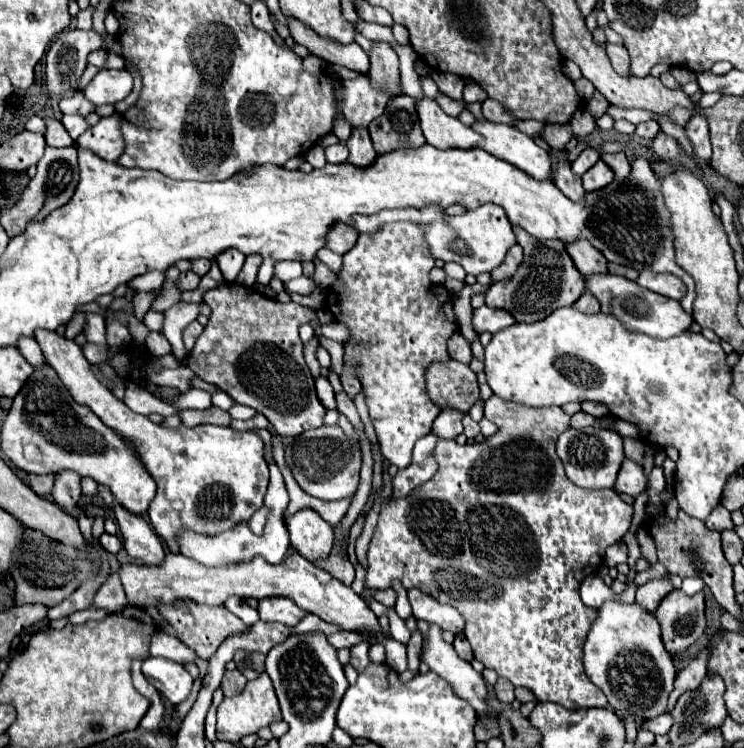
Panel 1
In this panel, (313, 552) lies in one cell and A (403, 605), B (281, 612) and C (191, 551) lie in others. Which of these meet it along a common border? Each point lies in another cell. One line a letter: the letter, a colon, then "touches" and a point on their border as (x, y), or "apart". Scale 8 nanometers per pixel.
A: apart
B: apart
C: touches (287, 531)

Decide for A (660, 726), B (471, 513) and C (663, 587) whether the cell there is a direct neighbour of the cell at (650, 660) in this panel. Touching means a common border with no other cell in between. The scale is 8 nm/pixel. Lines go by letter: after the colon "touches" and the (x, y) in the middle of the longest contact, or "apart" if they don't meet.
A: touches (654, 717)
B: touches (584, 665)
C: touches (643, 608)

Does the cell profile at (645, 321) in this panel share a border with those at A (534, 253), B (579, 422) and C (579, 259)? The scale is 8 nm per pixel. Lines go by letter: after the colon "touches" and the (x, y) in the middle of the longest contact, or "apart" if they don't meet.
A: touches (584, 282)
B: apart
C: touches (595, 274)

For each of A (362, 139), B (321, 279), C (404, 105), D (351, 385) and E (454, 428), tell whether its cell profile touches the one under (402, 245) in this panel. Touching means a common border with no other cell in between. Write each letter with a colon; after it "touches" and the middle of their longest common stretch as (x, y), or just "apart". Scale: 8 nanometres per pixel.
A: apart
B: touches (334, 281)
C: apart
D: touches (356, 374)
E: touches (434, 420)

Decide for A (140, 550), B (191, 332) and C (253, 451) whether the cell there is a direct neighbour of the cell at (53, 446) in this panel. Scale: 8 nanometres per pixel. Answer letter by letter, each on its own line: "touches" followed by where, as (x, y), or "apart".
A: touches (129, 510)
B: apart
C: touches (108, 428)

